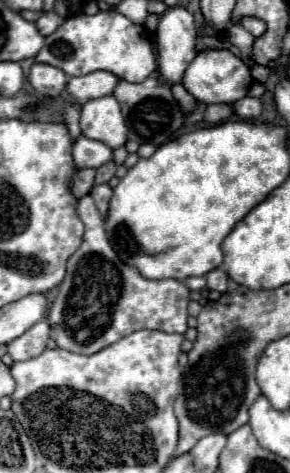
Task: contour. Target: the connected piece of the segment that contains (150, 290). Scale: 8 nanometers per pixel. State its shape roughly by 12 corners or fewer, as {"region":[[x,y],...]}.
{"region":[[90,195],[50,305],[60,349],[184,333],[190,291],[120,261]]}

